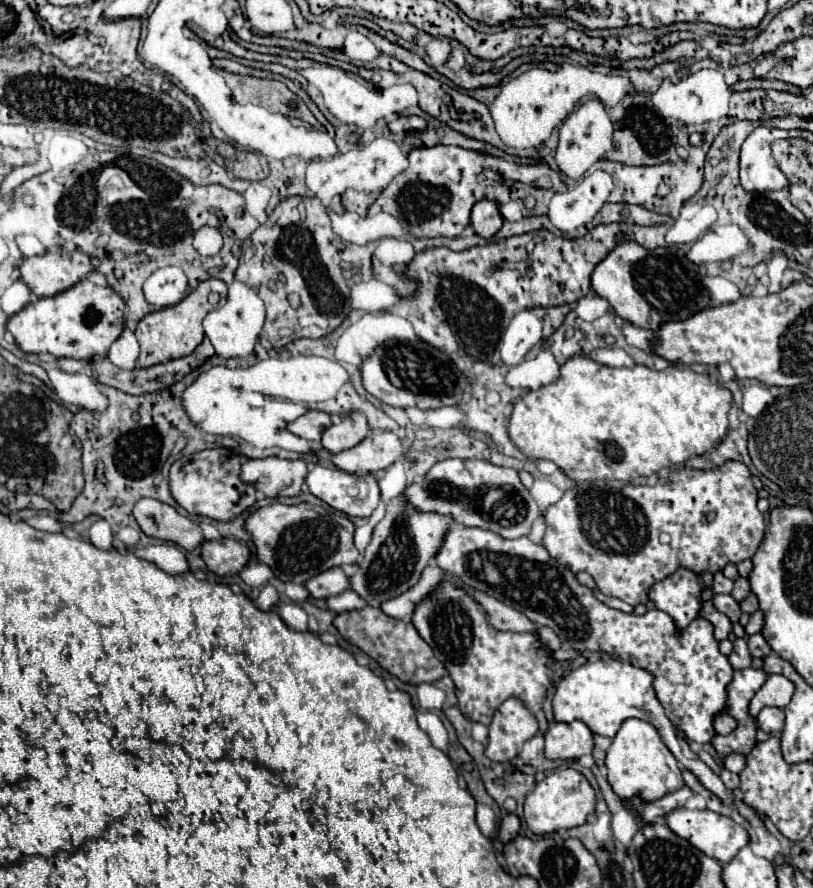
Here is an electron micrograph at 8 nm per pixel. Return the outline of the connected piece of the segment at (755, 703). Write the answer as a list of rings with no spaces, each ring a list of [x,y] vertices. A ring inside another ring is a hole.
[[[771,674],[763,684],[763,688],[751,700],[751,706],[749,706],[751,716],[757,716],[765,706],[785,708],[793,696],[793,688],[795,686],[785,676]]]

